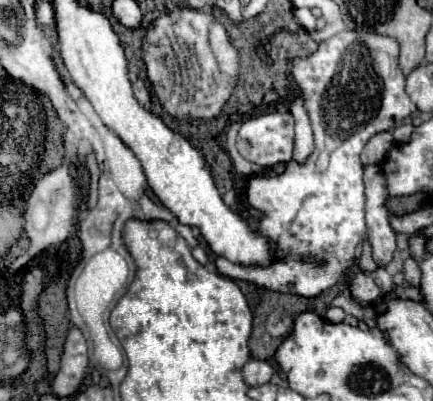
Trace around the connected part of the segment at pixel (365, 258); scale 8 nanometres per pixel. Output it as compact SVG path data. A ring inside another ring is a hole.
M368 241L362 243L362 255L358 259L358 267L362 271L374 271L374 269L378 269L378 265L372 261L372 251L370 251L370 243Z

